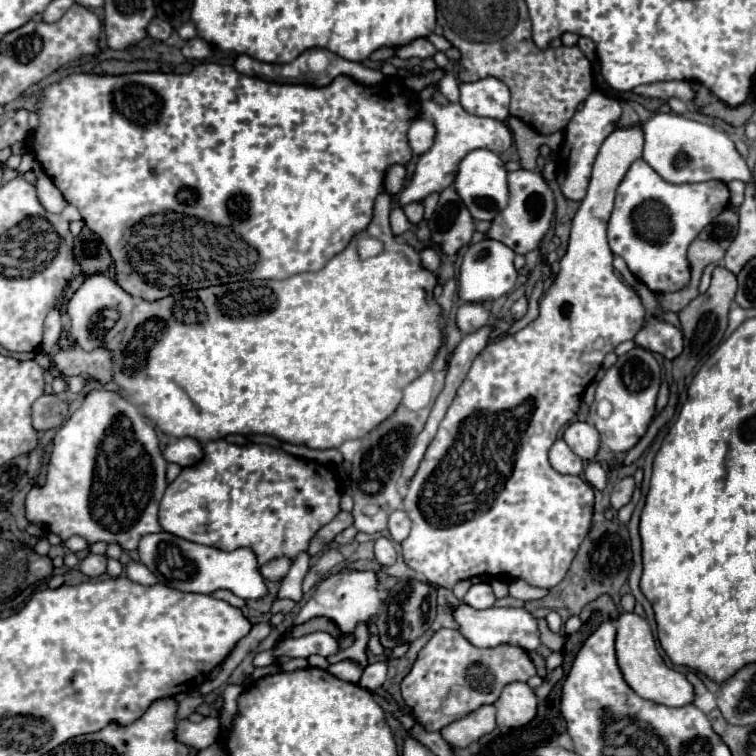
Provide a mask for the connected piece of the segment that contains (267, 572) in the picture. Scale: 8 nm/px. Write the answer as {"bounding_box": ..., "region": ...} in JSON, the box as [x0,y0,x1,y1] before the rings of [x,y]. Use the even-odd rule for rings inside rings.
{"bounding_box":[261,557,291,581],"region":[[[277,557],[277,559],[271,559],[269,563],[265,563],[261,567],[261,573],[269,581],[281,581],[287,575],[289,567],[291,567],[291,559],[289,557]]]}

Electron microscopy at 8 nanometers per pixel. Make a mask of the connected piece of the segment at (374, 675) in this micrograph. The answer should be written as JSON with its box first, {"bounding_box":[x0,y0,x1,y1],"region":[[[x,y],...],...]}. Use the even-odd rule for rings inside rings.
{"bounding_box":[359,663,389,691],"region":[[[373,663],[373,665],[369,665],[369,667],[363,671],[359,685],[361,685],[363,689],[367,689],[367,691],[379,689],[379,687],[385,683],[387,667],[389,667],[387,663]]]}

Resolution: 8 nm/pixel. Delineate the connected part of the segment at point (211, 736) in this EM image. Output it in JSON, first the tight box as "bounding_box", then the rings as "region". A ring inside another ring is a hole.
{"bounding_box":[175,717,219,751],"region":[[[205,717],[201,723],[191,723],[185,719],[179,721],[175,729],[175,739],[197,751],[213,745],[217,735],[219,735],[219,721],[215,717]]]}

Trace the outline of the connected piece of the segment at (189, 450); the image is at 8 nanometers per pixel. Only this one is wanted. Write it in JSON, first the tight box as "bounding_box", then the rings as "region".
{"bounding_box":[163,437,203,467],"region":[[[185,437],[185,439],[177,439],[175,443],[169,443],[163,455],[167,461],[173,461],[181,467],[189,467],[203,459],[203,447],[199,445],[197,439]]]}

